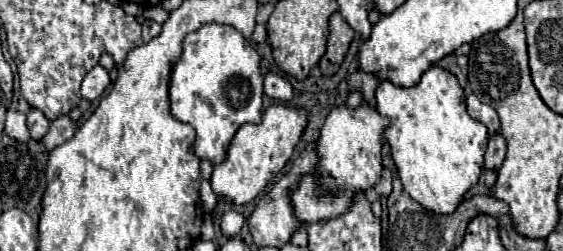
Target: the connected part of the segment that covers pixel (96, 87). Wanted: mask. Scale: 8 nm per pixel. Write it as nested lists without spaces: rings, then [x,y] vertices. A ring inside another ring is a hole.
[[[94,66],[94,68],[86,74],[86,78],[84,78],[84,82],[82,82],[82,96],[84,96],[86,100],[94,100],[94,98],[98,98],[98,96],[104,94],[104,90],[106,90],[108,84],[110,84],[110,74],[108,74],[108,70],[102,68],[102,66]]]

